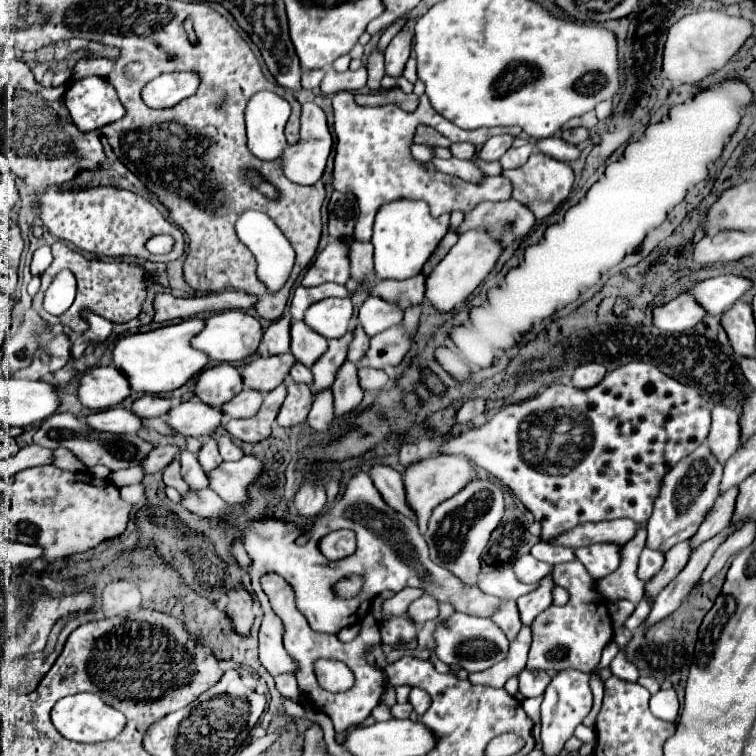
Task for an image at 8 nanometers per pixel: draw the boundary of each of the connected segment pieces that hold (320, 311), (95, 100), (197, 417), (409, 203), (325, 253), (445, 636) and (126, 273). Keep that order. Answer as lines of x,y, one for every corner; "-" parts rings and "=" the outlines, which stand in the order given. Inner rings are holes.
328,298
312,304
304,314
304,324
308,324
320,336
332,340
348,332
348,320
352,316
350,298
=
86,76
72,82
64,102
80,132
102,128
124,116
124,106
120,104
112,84
98,76
=
200,400
180,402
166,414
166,424
182,436
206,436
222,420
224,416
220,410
=
394,200
384,204
374,222
374,270
378,278
390,280
406,280
420,274
422,264
430,258
434,248
438,246
440,238
446,234
450,223
450,214
432,218
428,212
428,204
420,200
=
338,238
330,242
314,262
308,266
302,286
318,286
322,282
346,284
350,280
350,260
348,260
348,240
=
454,612
444,622
438,622
434,634
434,654
448,666
464,668
466,672
480,672
502,660
508,652
508,640
504,632
488,618
476,618
468,614
=
56,242
52,246
52,254
54,254
54,262
40,276
41,285
38,294
32,300
32,308
42,318
46,318
46,322
50,322
50,324
64,324
64,326
70,326
74,332
84,332
88,328
88,322
82,318
84,310
90,310
90,312
100,314
100,316
108,316
108,320
114,322
114,324
130,322
130,320
136,318
141,313
144,298
146,298
146,276
134,264
130,264
130,262
96,262
96,260
84,260
85,258
82,254
70,250
64,242
-
62,268
68,268
76,280
78,280
78,292
76,292
74,304
62,316
48,316
46,310
42,308
42,296
44,296
45,291
50,286
52,276
56,276
56,272
60,272

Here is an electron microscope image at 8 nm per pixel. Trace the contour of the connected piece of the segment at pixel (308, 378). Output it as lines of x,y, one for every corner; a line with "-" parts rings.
296,362
296,364
292,366
292,372
288,372
288,376
290,376
294,382
304,382
304,384
310,384
310,382
312,382
312,372
310,372
304,364
300,364
300,362

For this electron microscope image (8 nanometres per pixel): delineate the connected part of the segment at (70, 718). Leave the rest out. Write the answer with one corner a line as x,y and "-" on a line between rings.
86,692
86,694
74,694
74,696
66,696
66,698
58,700
56,706
52,708
52,724
68,740
90,742
92,744
92,742
102,742
102,740
116,738
118,732
124,728
126,718
120,710
106,704
100,696

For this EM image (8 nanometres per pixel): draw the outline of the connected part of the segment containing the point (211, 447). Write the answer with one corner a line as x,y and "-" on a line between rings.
208,440
202,446
202,450
198,454
198,460
200,460
200,464
202,464
202,468
204,468
206,474
212,472
212,468
216,468
216,466
222,464
222,456
218,454
218,448
216,448
216,442
214,440

